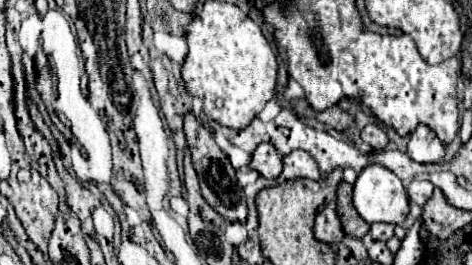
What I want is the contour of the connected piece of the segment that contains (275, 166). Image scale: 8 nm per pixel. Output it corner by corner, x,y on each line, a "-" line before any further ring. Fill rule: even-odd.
260,144
256,148
256,152
252,154
252,162
250,166
260,172
264,178
268,180
276,180
282,172
282,156
276,152
276,148
272,144

